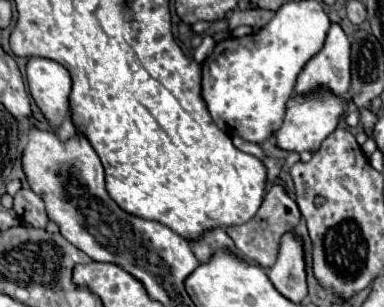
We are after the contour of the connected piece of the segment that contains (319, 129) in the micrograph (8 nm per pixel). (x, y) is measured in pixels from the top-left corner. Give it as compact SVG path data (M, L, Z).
M323 86L309 90L307 94L293 94L285 104L285 116L281 126L273 132L275 146L287 152L317 152L321 142L337 128L339 120L345 116L347 100Z

